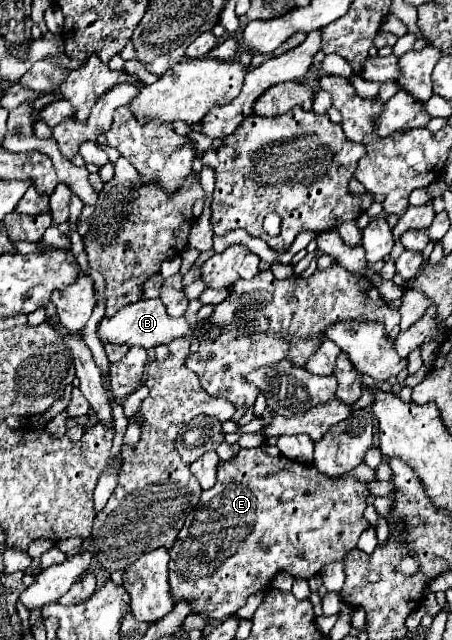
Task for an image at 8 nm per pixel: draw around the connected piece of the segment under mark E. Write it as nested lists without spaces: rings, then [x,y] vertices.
[[[242,448],[240,454],[228,462],[220,462],[218,466],[218,480],[210,490],[204,490],[198,502],[198,508],[194,508],[194,512],[190,512],[190,516],[186,518],[186,524],[182,526],[178,540],[174,544],[174,548],[170,550],[170,592],[176,600],[190,600],[194,612],[202,614],[202,616],[210,616],[214,620],[214,624],[224,622],[226,618],[234,616],[238,608],[242,608],[246,604],[246,598],[260,592],[260,590],[268,590],[272,578],[278,572],[286,572],[294,578],[312,578],[318,576],[322,572],[322,568],[330,562],[336,560],[344,560],[346,554],[350,550],[354,550],[358,546],[358,538],[364,530],[370,528],[368,520],[362,516],[368,498],[368,486],[364,482],[358,482],[352,474],[346,476],[338,476],[338,478],[330,478],[330,476],[322,476],[312,464],[298,464],[294,460],[286,460],[286,458],[272,458],[264,448]]]

